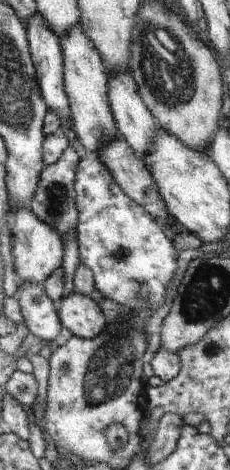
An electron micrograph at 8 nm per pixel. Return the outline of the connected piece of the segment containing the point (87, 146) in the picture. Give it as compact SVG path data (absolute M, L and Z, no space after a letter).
M81 24L60 38L66 68L65 86L67 96L71 100L73 115L72 130L87 153L96 153L100 156L103 147L119 137L118 124L109 100L110 74L103 58L100 57L99 50L92 44L91 38L83 32Z

